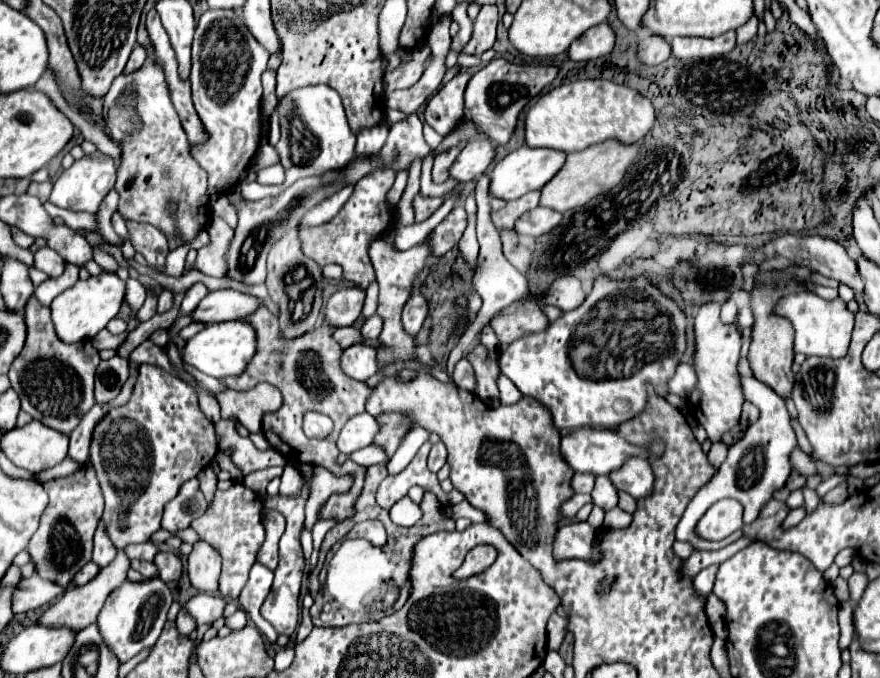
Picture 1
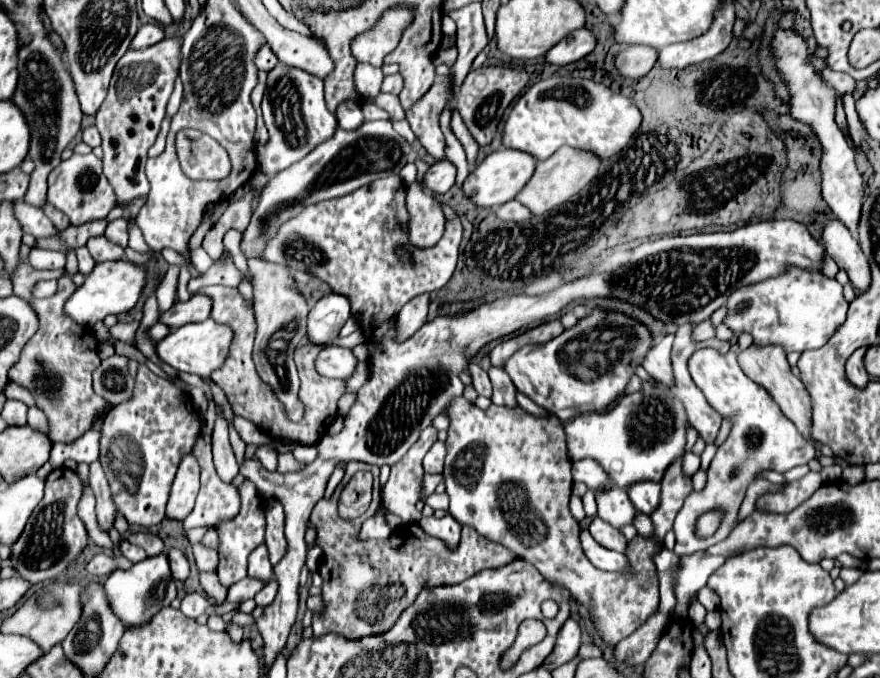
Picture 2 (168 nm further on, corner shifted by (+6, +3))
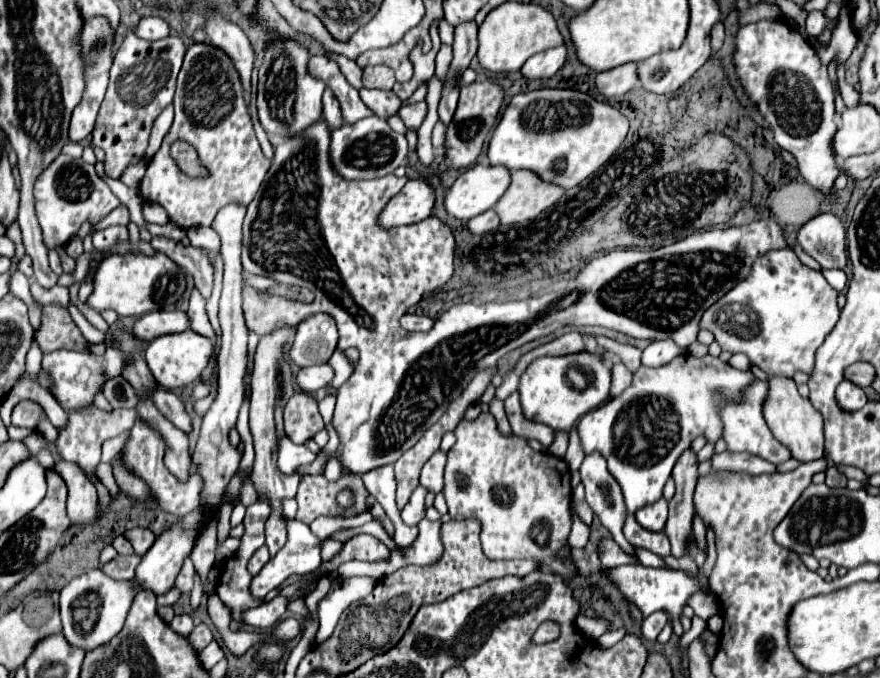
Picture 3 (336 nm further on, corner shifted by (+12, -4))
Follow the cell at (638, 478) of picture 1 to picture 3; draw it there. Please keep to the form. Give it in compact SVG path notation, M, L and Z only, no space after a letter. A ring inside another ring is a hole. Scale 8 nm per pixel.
M659 500L651 506L645 506L641 508L637 514L635 514L637 522L645 528L645 530L651 530L651 532L661 532L665 528L665 520L667 520L667 500Z

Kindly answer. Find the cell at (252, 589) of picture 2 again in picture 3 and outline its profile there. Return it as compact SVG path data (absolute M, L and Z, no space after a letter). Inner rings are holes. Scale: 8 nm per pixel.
M287 516L287 542L285 546L277 552L275 558L271 558L263 570L253 578L251 582L251 594L257 598L265 598L265 594L277 586L281 586L291 574L309 574L321 566L321 544L323 540L317 538L307 524L295 520L295 516Z

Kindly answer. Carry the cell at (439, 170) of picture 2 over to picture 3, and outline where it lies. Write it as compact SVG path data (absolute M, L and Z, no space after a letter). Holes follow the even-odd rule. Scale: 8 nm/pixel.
M409 180L403 190L385 204L377 224L381 224L381 228L417 224L431 214L433 204L433 188L425 180Z

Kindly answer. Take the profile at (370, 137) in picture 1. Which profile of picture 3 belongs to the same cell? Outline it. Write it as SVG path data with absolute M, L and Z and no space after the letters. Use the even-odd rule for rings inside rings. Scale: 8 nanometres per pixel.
M325 88L325 94L323 94L323 116L327 118L331 128L339 128L343 124L341 108L339 108L337 98L333 96L333 92L329 92L329 88Z

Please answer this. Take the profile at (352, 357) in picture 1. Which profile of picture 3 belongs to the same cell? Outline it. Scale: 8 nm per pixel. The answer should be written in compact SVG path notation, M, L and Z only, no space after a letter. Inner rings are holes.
M319 364L319 366L301 368L295 380L297 380L297 386L301 388L301 392L313 394L313 392L325 388L331 378L333 378L333 368L329 364Z

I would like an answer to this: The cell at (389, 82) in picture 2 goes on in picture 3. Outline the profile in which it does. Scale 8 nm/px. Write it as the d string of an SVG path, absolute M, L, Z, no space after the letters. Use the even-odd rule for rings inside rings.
M361 88L359 96L365 102L365 106L379 118L389 118L389 116L397 114L401 104L403 104L399 100L399 96L395 92L391 92L391 90L367 90L367 88Z

